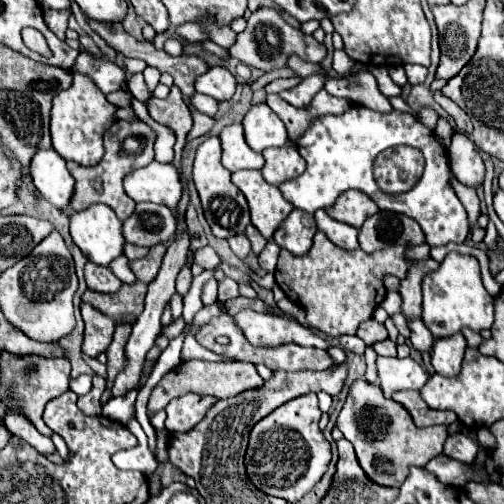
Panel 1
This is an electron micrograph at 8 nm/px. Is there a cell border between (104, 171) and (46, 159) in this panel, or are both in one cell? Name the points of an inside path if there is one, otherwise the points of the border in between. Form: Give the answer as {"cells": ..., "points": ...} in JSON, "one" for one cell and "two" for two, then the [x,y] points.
{"cells":"two","points":[[66,161],[67,168],[69,169],[71,176],[73,176],[76,182],[74,194],[72,200],[70,201],[69,211]]}

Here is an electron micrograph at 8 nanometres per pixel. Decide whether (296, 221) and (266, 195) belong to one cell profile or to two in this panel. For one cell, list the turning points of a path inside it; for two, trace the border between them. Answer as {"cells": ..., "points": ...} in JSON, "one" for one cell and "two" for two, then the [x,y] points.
{"cells":"two","points":[[272,239],[275,230],[277,230],[277,228],[281,226],[281,224],[285,221],[285,218],[289,216],[289,214],[294,210],[294,208]]}

